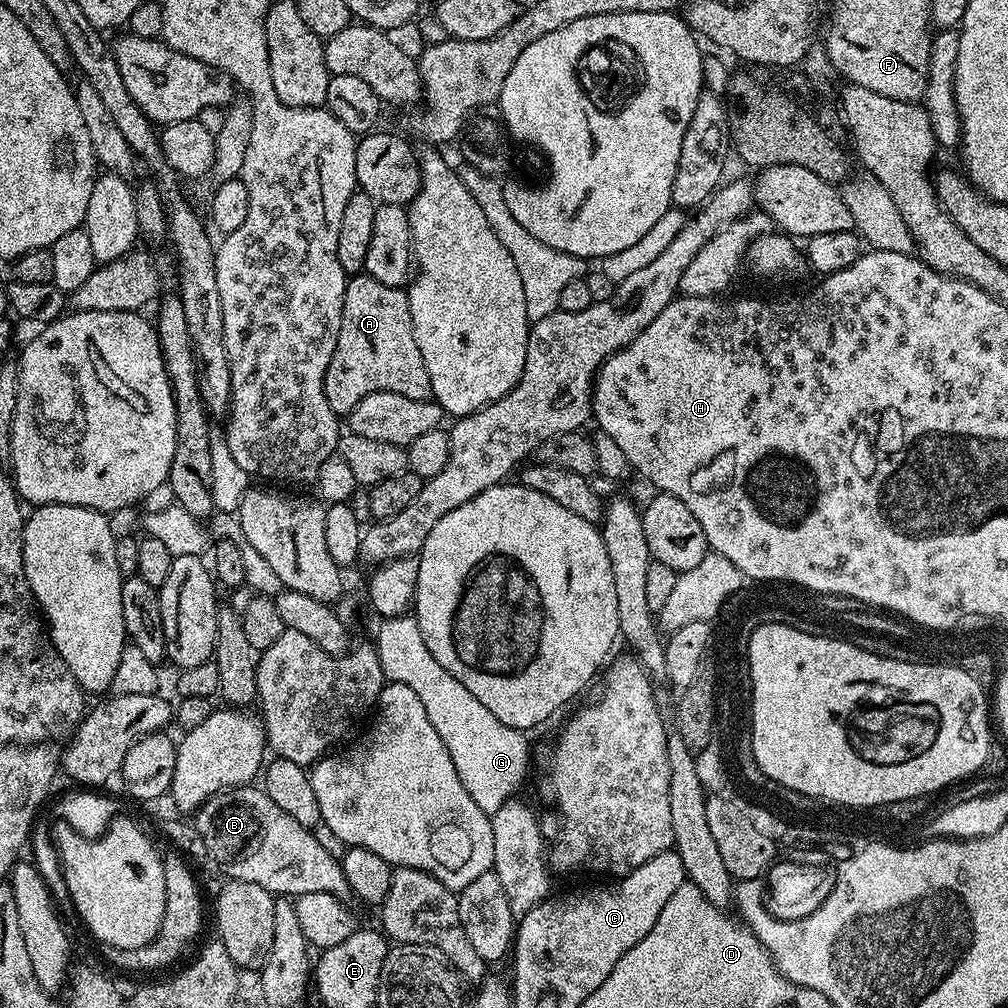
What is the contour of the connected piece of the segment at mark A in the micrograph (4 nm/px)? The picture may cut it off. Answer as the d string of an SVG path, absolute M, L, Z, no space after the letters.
M356 274L348 280L348 285L344 291L344 301L342 302L342 326L338 330L338 346L334 350L334 358L330 358L330 366L326 366L324 393L326 394L326 402L330 402L330 410L334 410L337 417L344 418L347 417L349 412L354 410L354 406L358 406L358 402L362 398L366 398L366 394L374 394L375 392L393 392L394 394L402 394L406 398L414 398L415 400L432 399L430 374L426 374L426 362L418 350L418 342L414 342L414 326L412 325L412 319L410 318L410 302L408 301L407 291L405 291L404 288L386 286L386 282L378 282L378 278L374 278L373 276Z

